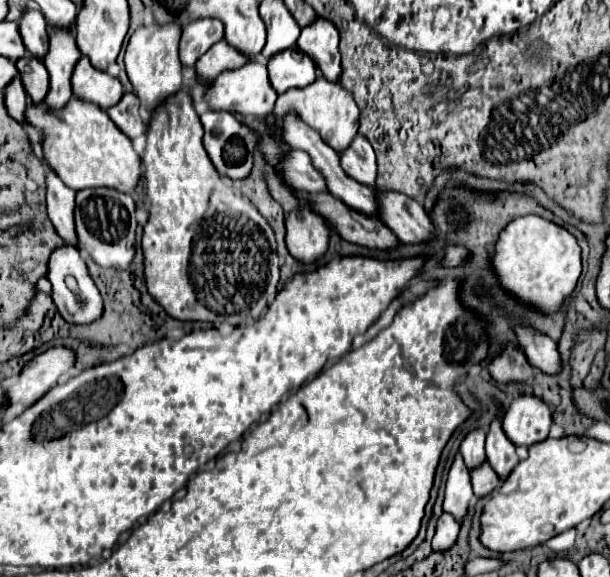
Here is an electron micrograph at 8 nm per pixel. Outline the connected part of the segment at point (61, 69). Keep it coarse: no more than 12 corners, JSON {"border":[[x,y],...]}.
{"border":[[71,29],[49,31],[43,59],[49,109],[71,101],[71,73],[81,51]]}

